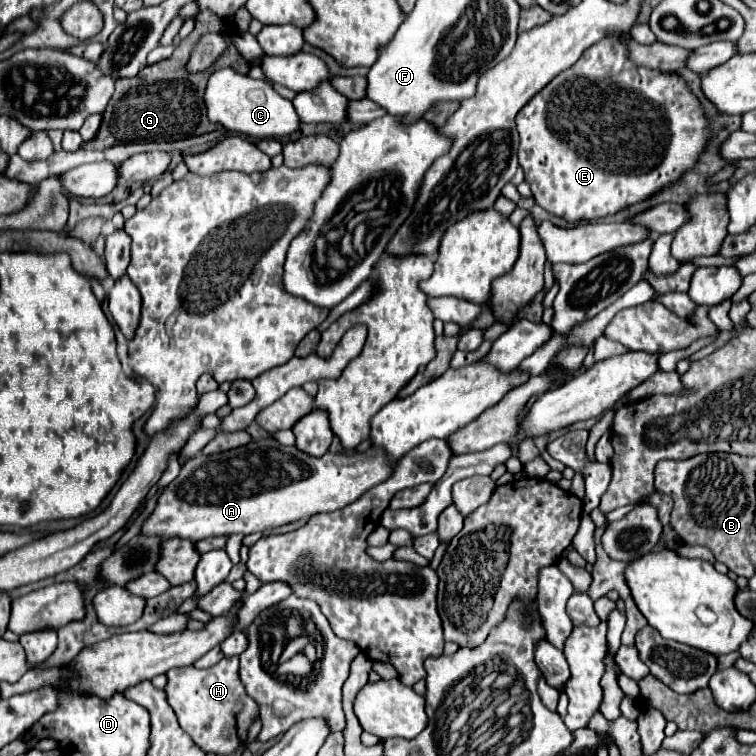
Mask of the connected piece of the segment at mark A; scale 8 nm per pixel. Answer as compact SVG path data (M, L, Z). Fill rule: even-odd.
M276 439L250 441L244 447L216 455L188 459L180 475L162 489L154 511L144 519L140 533L146 537L184 537L200 541L214 535L250 535L312 517L322 511L336 511L356 501L362 491L386 481L392 465L380 449L348 453L326 453L312 457L296 447L284 447Z

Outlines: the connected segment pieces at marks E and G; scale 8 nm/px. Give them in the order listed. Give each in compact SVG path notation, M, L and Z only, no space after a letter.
M600 41L598 45L592 45L590 49L586 49L586 53L578 59L578 65L558 73L558 77L554 77L554 81L550 81L550 85L546 85L546 89L542 89L538 95L534 95L530 99L530 105L522 107L522 113L518 113L516 117L516 127L520 133L520 149L518 149L518 159L520 159L520 167L524 169L524 177L526 183L530 183L532 187L532 195L536 199L536 203L558 215L564 217L568 221L582 221L582 219L600 219L604 215L616 213L628 205L634 205L638 201L648 199L654 191L670 185L672 181L676 181L684 171L688 171L698 155L702 153L708 137L710 137L710 129L708 129L708 121L700 109L698 99L690 93L690 89L686 87L686 83L670 73L662 73L662 71L654 71L654 69L646 69L640 65L634 65L628 57L626 57L626 47L622 47L618 41Z
M202 11L196 17L194 31L178 43L174 49L174 55L170 59L158 61L154 65L146 65L136 77L116 81L114 95L110 97L106 111L102 113L100 129L94 137L94 141L84 141L82 149L98 149L104 151L108 147L120 145L120 143L150 143L150 141L176 141L186 139L194 135L204 135L210 131L220 129L220 125L210 123L206 117L206 107L202 101L206 77L214 71L208 69L202 75L188 75L184 71L186 57L190 55L190 49L198 43L198 39L208 33L234 33L234 27L228 25L224 19L216 17L210 11Z

